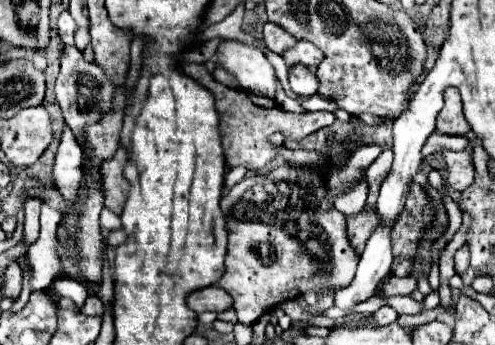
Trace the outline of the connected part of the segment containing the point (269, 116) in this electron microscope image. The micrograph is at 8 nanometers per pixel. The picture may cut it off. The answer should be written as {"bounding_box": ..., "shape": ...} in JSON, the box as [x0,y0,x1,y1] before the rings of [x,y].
{"bounding_box":[182,64,336,172],"shape":[[[184,64],[182,70],[192,76],[196,82],[206,86],[214,96],[216,96],[216,110],[220,114],[220,132],[222,132],[222,144],[226,152],[226,162],[228,166],[238,166],[244,164],[248,170],[256,172],[270,164],[276,156],[274,146],[268,142],[268,136],[274,132],[282,132],[288,140],[302,140],[308,134],[330,126],[336,118],[330,112],[306,112],[306,114],[292,114],[282,110],[276,100],[270,98],[256,98],[254,94],[232,90],[228,86],[218,84],[212,74],[206,70],[202,64]]]}

